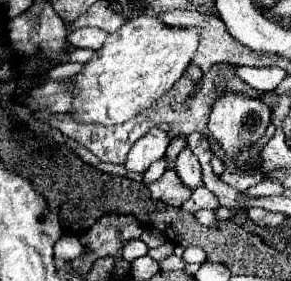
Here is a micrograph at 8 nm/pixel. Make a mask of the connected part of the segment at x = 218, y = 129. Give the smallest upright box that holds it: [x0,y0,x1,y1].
[209,92,271,158]

